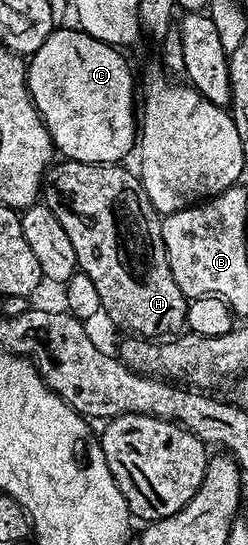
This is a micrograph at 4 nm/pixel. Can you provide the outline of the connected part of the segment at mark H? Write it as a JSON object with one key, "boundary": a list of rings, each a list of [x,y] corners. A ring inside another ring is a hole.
{"boundary":[[[60,160],[48,172],[45,178],[45,184],[41,190],[41,201],[50,207],[53,215],[57,215],[57,220],[61,227],[65,227],[65,235],[69,235],[69,240],[73,243],[73,251],[77,251],[77,263],[79,264],[78,272],[84,273],[93,281],[97,287],[97,293],[100,295],[102,312],[107,315],[108,319],[115,325],[120,325],[124,329],[124,334],[134,335],[136,338],[146,339],[167,339],[172,335],[182,334],[187,325],[187,309],[189,298],[177,287],[177,279],[173,279],[173,271],[169,271],[169,259],[165,251],[165,239],[161,239],[161,227],[163,226],[163,217],[155,210],[149,195],[145,191],[143,182],[139,180],[134,172],[131,173],[119,163],[110,165],[94,165],[93,163],[81,163],[80,161]]]}

